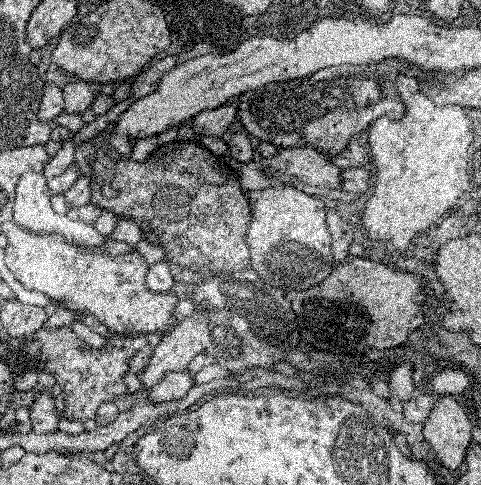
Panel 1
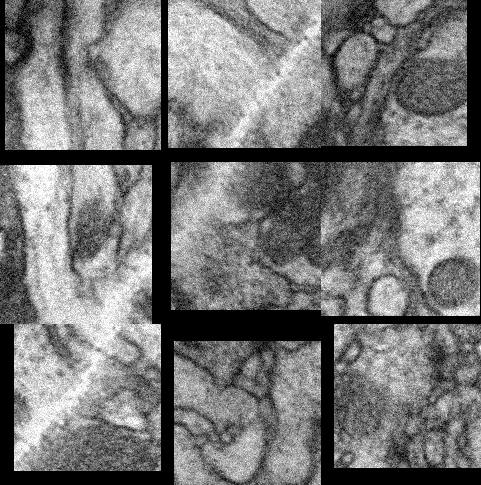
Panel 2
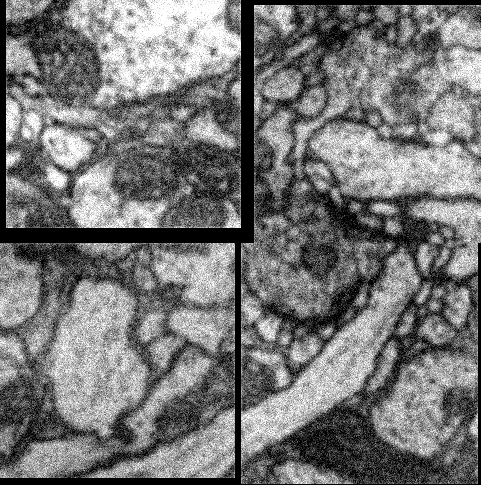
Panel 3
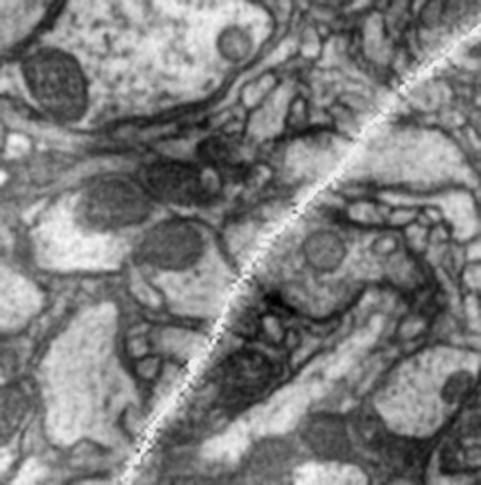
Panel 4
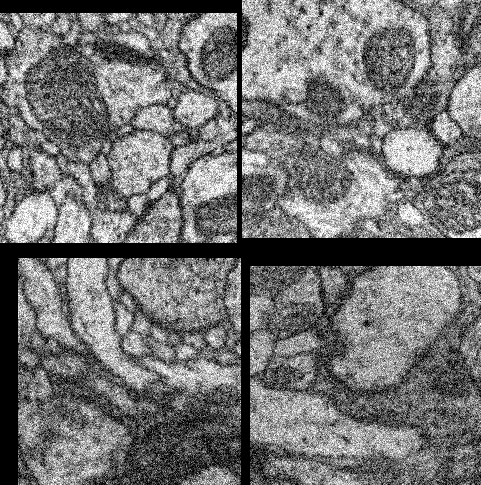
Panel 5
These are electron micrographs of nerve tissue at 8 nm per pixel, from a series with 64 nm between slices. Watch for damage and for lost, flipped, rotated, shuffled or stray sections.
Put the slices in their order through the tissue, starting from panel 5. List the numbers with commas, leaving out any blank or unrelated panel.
5, 2, 3, 1, 4

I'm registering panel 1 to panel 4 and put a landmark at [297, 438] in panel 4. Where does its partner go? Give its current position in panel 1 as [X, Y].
[253, 33]

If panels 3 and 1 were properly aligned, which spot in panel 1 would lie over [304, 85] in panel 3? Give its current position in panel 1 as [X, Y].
[149, 381]

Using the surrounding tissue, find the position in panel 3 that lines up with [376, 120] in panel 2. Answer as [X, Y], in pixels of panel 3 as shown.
[117, 110]

